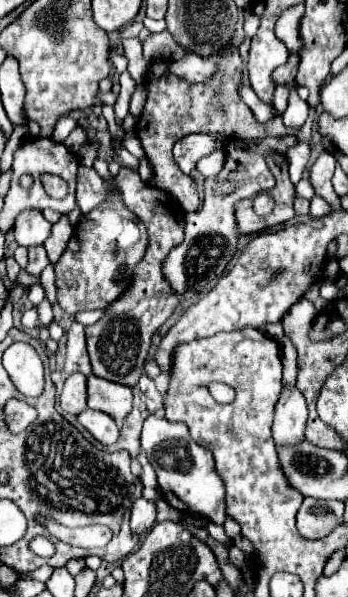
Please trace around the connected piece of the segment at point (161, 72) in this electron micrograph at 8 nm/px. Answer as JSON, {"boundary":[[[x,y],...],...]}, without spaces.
{"boundary":[[[232,43],[218,51],[216,55],[212,55],[212,61],[216,63],[216,73],[208,81],[189,84],[170,71],[168,59],[154,59],[144,75],[148,95],[144,111],[134,127],[134,133],[140,139],[150,165],[154,167],[152,185],[172,193],[186,213],[196,211],[200,207],[200,197],[196,181],[190,175],[180,173],[180,167],[172,157],[172,147],[178,139],[190,133],[208,133],[216,137],[224,135],[236,139],[264,139],[298,133],[298,129],[284,127],[282,114],[278,114],[272,123],[258,123],[248,105],[240,101],[238,87],[242,83],[242,57]]]}

